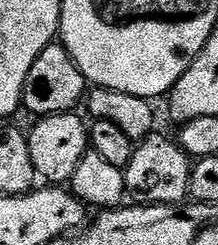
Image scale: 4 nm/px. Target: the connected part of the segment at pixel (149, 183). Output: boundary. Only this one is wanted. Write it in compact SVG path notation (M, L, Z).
M153 133L150 137L139 140L134 157L130 157L130 165L123 168L124 189L127 198L133 204L174 207L183 204L189 198L193 160L175 138L167 139L160 134Z

